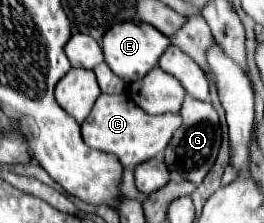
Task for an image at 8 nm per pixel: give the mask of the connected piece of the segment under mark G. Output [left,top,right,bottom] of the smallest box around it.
[165,95,221,185]

